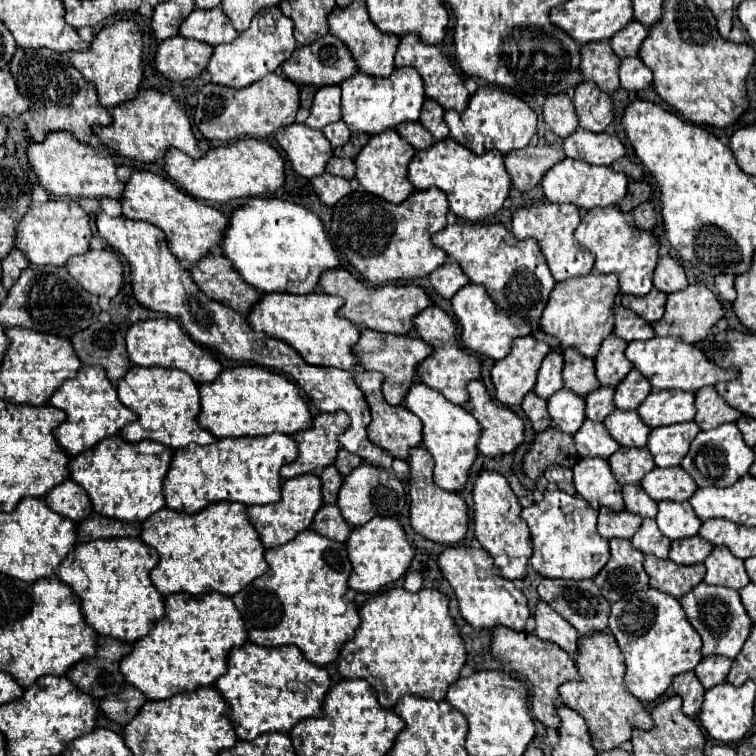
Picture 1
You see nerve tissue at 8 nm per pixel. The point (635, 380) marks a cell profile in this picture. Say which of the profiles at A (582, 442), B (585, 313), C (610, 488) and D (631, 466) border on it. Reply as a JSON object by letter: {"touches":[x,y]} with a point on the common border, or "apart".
{"A":"apart","B":"apart","C":"apart","D":"apart"}

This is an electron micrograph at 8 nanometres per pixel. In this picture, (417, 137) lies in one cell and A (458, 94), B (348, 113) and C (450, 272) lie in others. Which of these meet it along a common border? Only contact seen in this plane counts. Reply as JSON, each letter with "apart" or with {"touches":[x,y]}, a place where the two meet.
{"A":"apart","B":{"touches":[406,122]},"C":"apart"}

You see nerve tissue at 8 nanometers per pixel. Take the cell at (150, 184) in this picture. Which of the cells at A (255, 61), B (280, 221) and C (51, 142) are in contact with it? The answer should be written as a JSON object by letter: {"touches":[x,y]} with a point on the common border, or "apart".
{"A":"apart","B":{"touches":[224,230]},"C":{"touches":[122,192]}}

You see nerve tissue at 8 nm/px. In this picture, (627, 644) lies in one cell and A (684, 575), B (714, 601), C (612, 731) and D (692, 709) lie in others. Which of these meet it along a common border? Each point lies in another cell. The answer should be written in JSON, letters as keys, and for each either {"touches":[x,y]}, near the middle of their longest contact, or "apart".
{"A":{"touches":[664,592]},"B":{"touches":[692,626]},"C":{"touches":[624,668]},"D":{"touches":[678,674]}}

